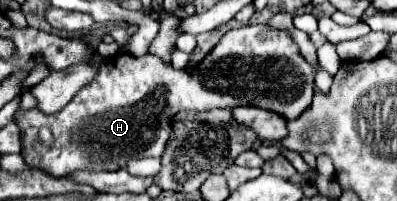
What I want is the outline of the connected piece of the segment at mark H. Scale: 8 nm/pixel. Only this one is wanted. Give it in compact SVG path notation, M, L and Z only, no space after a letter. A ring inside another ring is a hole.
M244 25L228 31L192 73L178 71L156 55L114 55L104 61L94 81L84 85L84 89L80 89L80 93L76 93L76 97L62 111L52 115L34 111L34 117L38 117L36 121L24 121L18 125L22 133L22 157L28 167L42 169L58 179L74 171L118 171L124 169L130 159L160 157L172 133L172 117L180 111L254 105L280 113L284 119L296 119L312 103L316 69L316 65L304 59L290 31L274 29L270 25ZM42 127L46 127L52 137L38 137Z

